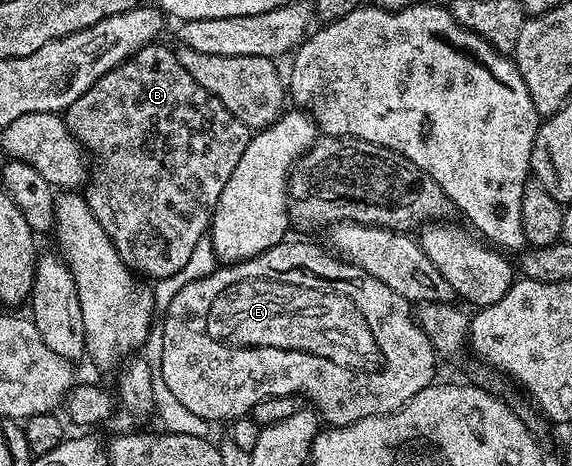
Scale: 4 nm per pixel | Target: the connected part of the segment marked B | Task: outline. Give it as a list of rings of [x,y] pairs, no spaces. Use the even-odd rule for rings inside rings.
[[[159,44],[138,49],[130,59],[113,67],[113,71],[101,75],[65,111],[69,131],[83,144],[94,164],[95,161],[99,164],[96,169],[94,166],[93,180],[85,189],[97,223],[105,227],[105,235],[111,237],[117,255],[121,255],[128,269],[150,279],[177,275],[185,267],[193,247],[208,236],[221,191],[225,191],[229,175],[241,163],[241,155],[245,155],[245,147],[253,136],[252,130],[231,114],[221,99],[205,91],[181,67],[174,48],[166,49]]]

